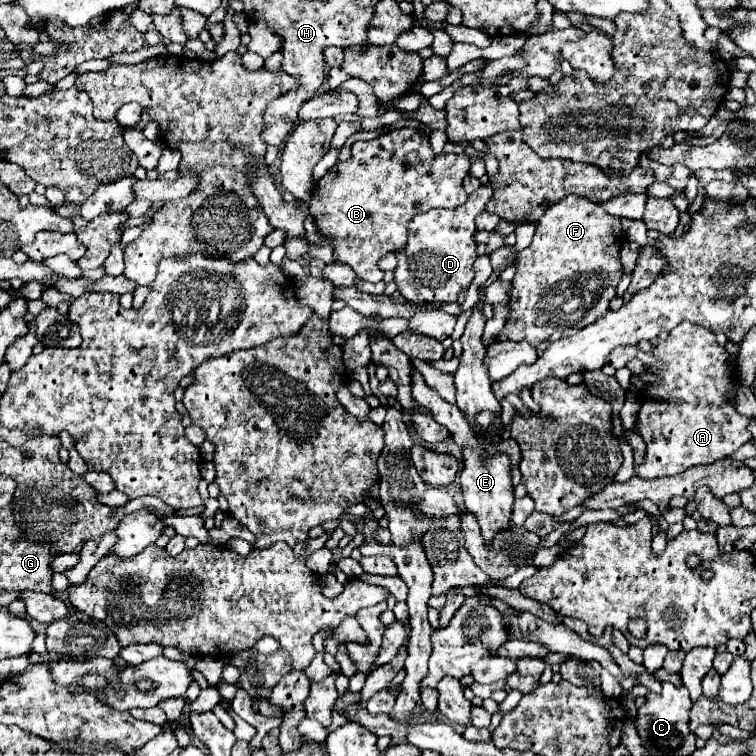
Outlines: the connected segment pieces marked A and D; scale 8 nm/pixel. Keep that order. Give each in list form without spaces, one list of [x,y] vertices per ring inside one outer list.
[[[685,321],[679,327],[675,327],[665,341],[659,341],[651,353],[661,361],[661,367],[647,369],[649,373],[655,373],[657,381],[647,383],[645,397],[641,395],[641,401],[651,399],[651,401],[669,403],[669,405],[641,405],[641,409],[639,409],[637,429],[647,445],[645,463],[635,469],[635,473],[641,479],[677,475],[693,465],[709,465],[715,459],[729,457],[743,443],[747,443],[751,439],[751,433],[747,431],[749,419],[735,411],[735,377],[733,377],[735,367],[729,361],[727,349],[715,341],[715,335],[709,329],[705,329],[703,325]]]
[[[481,185],[469,199],[455,209],[431,209],[427,213],[415,215],[409,223],[409,241],[397,255],[395,283],[403,297],[411,302],[456,302],[457,295],[467,289],[475,277],[473,261],[477,259],[473,241],[475,235],[475,217],[485,211],[487,201],[491,199],[491,185]]]

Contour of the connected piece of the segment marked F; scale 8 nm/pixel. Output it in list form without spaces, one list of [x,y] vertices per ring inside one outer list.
[[[567,195],[563,203],[555,203],[555,207],[549,207],[545,215],[537,221],[537,231],[533,235],[531,245],[525,247],[515,261],[517,275],[513,279],[513,289],[509,295],[511,313],[499,335],[513,341],[527,341],[537,347],[567,329],[579,331],[595,323],[595,319],[607,313],[609,301],[617,295],[617,285],[623,277],[623,265],[619,261],[621,245],[621,219],[607,215],[597,203],[579,195]]]

